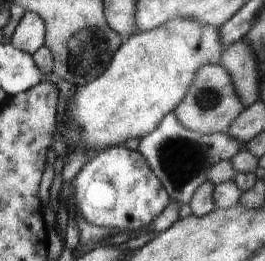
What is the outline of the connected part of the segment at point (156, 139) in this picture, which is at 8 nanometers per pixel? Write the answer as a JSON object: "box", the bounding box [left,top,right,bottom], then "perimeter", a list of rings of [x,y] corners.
{"box":[138,113,245,201],"perimeter":[[[169,113],[152,133],[140,139],[138,147],[138,152],[145,155],[145,160],[164,184],[169,197],[189,201],[196,188],[208,181],[210,168],[220,160],[232,160],[245,143],[230,138],[227,133],[200,134],[188,130],[175,113]]]}

